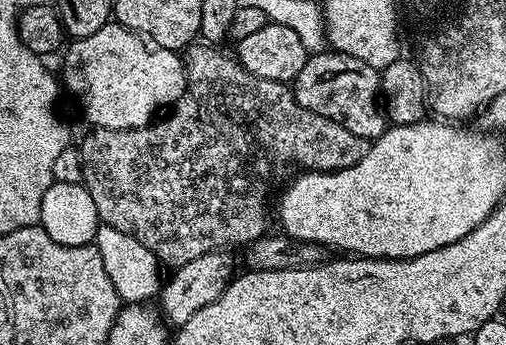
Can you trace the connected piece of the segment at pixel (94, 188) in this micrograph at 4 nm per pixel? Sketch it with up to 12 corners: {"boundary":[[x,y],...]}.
{"boundary":[[216,46],[165,115],[79,143],[162,264],[266,234],[276,183],[366,140]]}

